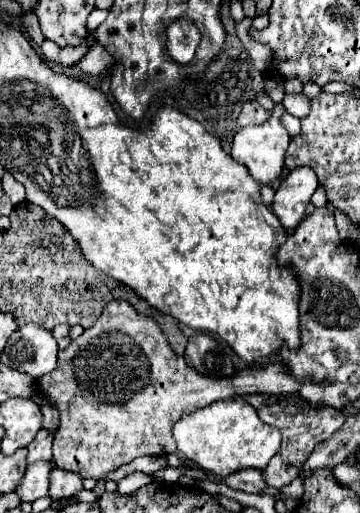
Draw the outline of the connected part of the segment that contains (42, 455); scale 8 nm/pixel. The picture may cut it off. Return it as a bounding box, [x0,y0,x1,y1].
[28,430,54,464]

